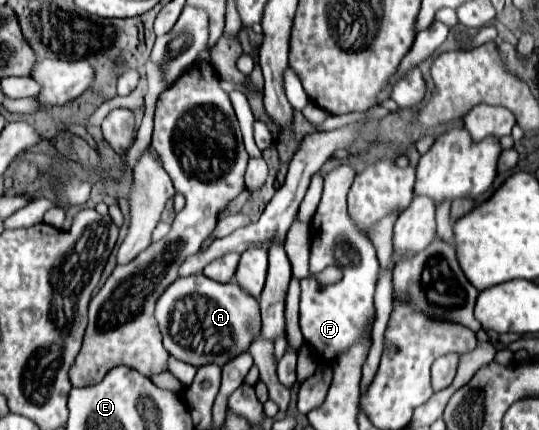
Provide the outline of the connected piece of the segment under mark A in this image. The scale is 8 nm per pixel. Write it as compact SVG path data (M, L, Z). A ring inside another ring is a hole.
M203 274L177 278L159 298L155 318L167 352L197 368L211 362L225 366L229 358L247 352L247 346L251 346L251 334L259 334L261 330L259 302L253 296L241 290L235 282L219 284Z

